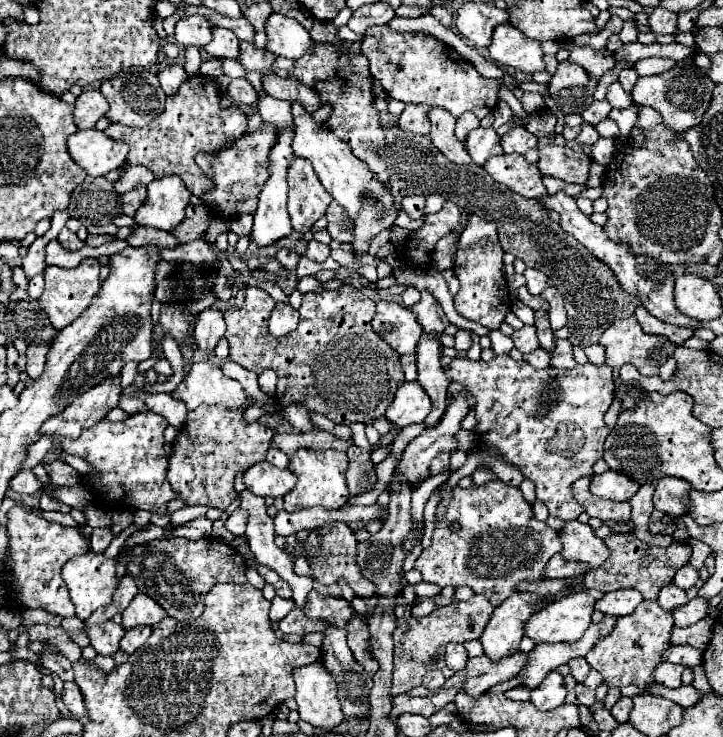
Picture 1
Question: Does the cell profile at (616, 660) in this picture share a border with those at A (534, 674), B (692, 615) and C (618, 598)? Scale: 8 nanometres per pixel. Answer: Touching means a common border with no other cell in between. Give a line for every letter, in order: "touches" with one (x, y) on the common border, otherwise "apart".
A: touches (602, 636)
B: touches (672, 619)
C: touches (631, 611)

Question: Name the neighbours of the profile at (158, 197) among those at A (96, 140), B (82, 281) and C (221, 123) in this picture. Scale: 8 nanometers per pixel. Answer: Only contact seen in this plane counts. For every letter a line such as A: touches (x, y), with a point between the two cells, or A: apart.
A: apart
B: apart
C: touches (179, 178)

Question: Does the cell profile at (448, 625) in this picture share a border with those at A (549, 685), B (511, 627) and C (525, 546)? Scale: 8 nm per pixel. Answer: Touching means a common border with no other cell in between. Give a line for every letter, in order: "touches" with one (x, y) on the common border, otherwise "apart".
A: apart
B: touches (487, 623)
C: touches (486, 599)

